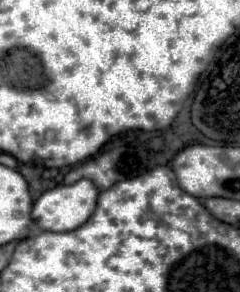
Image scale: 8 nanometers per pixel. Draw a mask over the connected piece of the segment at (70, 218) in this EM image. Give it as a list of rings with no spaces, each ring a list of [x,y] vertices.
[[[89,180],[47,190],[35,204],[31,218],[47,232],[71,232],[83,226],[95,210],[97,188]]]

